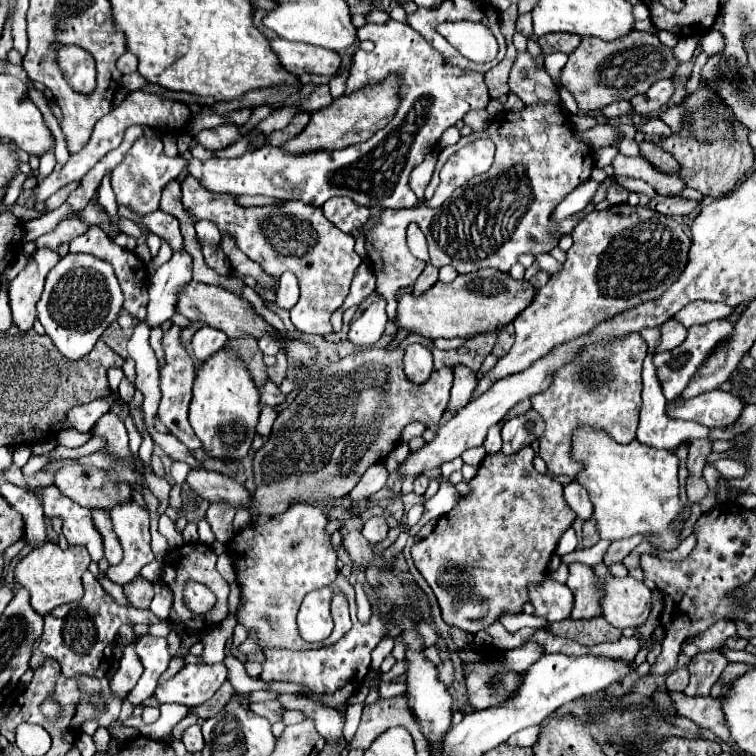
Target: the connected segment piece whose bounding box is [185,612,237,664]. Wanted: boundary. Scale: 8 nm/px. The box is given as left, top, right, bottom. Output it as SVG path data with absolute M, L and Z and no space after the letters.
M236 612L229 614L220 625L212 627L202 635L201 642L204 644L203 654L199 657L188 654L185 657L185 664L207 663L215 664L222 662L225 658L226 641L233 635L237 625Z

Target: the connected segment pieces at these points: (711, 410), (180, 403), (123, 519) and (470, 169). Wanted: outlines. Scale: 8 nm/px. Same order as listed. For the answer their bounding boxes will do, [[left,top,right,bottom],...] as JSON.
[[666,391,744,427],[158,325,200,449],[106,501,154,585],[434,139,494,203]]

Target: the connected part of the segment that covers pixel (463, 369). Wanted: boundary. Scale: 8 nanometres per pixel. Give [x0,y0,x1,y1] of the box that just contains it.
[448,363,478,413]

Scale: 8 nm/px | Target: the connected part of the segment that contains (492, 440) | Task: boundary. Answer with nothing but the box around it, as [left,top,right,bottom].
[484,421,504,453]

